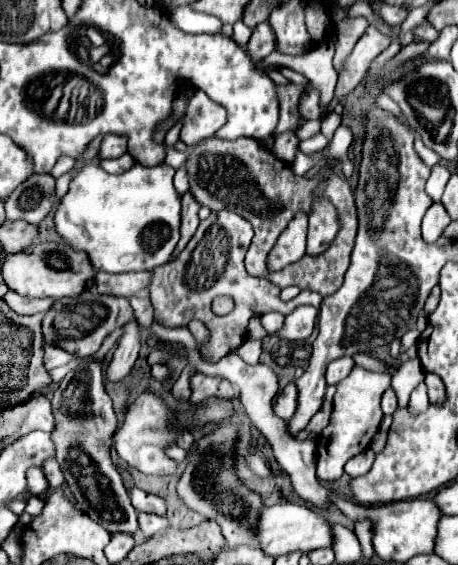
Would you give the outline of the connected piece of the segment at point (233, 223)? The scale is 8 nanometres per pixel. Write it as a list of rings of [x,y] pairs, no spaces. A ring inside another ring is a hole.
[[[221,210],[221,212],[211,212],[207,220],[201,220],[197,232],[189,240],[187,248],[173,258],[171,262],[163,264],[161,268],[153,270],[153,280],[151,280],[151,298],[153,298],[153,308],[157,318],[185,318],[185,324],[189,320],[203,320],[209,326],[211,338],[205,348],[201,348],[201,354],[209,358],[209,362],[217,362],[223,358],[229,348],[241,344],[247,336],[247,324],[251,318],[251,308],[255,308],[259,314],[265,312],[281,312],[289,314],[301,304],[309,304],[319,308],[321,296],[311,290],[301,290],[297,298],[283,302],[281,300],[281,288],[275,284],[269,284],[269,280],[253,278],[245,272],[243,260],[247,254],[247,248],[253,240],[253,226],[241,218],[235,212]],[[215,296],[231,296],[237,302],[237,308],[229,312],[227,316],[217,316],[211,310],[211,302]]]

